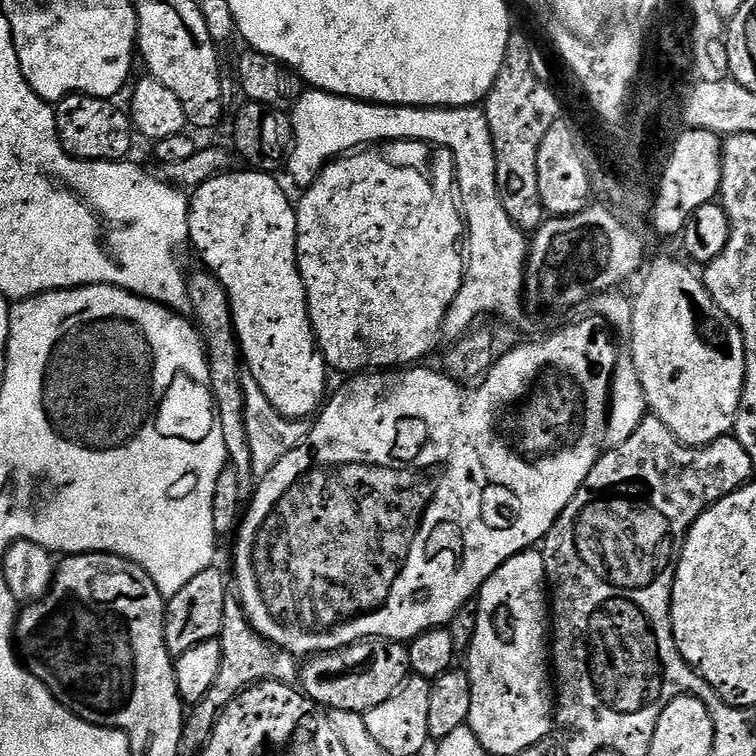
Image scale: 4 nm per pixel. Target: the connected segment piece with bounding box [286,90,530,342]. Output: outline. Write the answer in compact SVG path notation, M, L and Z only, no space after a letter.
M306 90L298 98L298 102L292 107L290 113L292 118L292 152L288 155L288 162L286 165L286 173L297 184L300 190L309 188L316 179L319 178L320 172L325 166L333 160L343 157L347 153L353 153L359 149L364 148L365 145L376 143L387 144L390 140L417 140L423 144L431 144L438 148L444 148L452 153L452 161L456 163L456 192L458 193L459 207L462 209L464 227L466 229L466 263L464 265L464 281L458 290L458 294L454 298L452 305L448 307L448 313L444 319L444 326L442 329L443 339L448 342L455 342L469 331L477 323L479 316L484 316L487 312L493 312L496 316L505 316L508 320L516 320L520 316L520 300L522 304L522 297L524 296L524 269L528 262L528 245L530 243L529 237L520 231L520 228L510 218L510 214L506 212L506 206L502 206L502 198L498 190L498 178L496 177L496 155L494 154L494 142L490 138L490 122L486 118L483 107L469 106L467 108L407 108L401 104L367 104L365 100L355 100L354 98L346 98L338 94L330 94L329 92L322 92L319 90Z

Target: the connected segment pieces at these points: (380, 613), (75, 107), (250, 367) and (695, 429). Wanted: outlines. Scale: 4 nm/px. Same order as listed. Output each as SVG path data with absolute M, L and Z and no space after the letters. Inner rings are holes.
M589 314L585 320L576 320L573 324L568 324L565 328L560 328L557 332L550 333L549 336L540 336L537 340L528 340L525 344L520 344L517 348L510 349L505 356L504 353L497 355L496 363L488 371L487 376L475 386L465 386L463 383L456 383L440 370L431 372L428 368L420 368L424 366L412 366L407 370L376 370L371 374L356 374L349 379L352 380L349 384L342 385L336 393L333 391L327 397L323 407L319 409L318 415L315 417L315 420L317 419L316 424L314 420L314 423L309 427L308 437L294 450L290 450L290 454L286 454L286 458L282 458L282 462L278 462L278 466L274 466L274 470L270 470L270 474L259 477L258 483L255 485L250 497L252 505L249 508L247 505L246 511L243 513L242 519L234 532L234 537L236 536L236 553L232 556L233 562L236 563L236 584L234 580L234 588L235 591L240 593L240 605L244 607L244 613L247 614L248 620L254 626L254 630L258 630L258 634L262 634L270 642L274 642L279 648L286 650L292 656L311 658L319 656L321 652L333 652L339 648L357 644L360 640L375 638L378 640L410 642L415 636L427 632L430 628L443 628L451 625L451 620L463 610L464 603L468 599L471 601L479 593L480 587L511 556L519 552L529 551L533 546L539 545L543 541L550 529L555 526L557 518L562 514L562 510L566 510L566 506L574 498L574 494L578 494L578 490L586 482L590 470L598 462L602 449L605 447L604 435L608 429L608 405L612 399L612 375L616 369L618 359L616 340L612 335L614 335L614 329L608 321L598 315ZM548 432L552 432L552 452L544 453L544 439L547 438Z
M73 94L55 105L56 129L62 146L76 160L123 161L132 148L134 129L129 113L103 96Z
M229 170L210 178L191 193L188 206L188 238L191 247L194 246L200 251L200 256L204 259L205 264L203 267L215 276L226 290L228 305L232 307L232 327L236 330L236 339L240 346L243 363L246 365L247 375L252 376L254 382L258 382L262 394L266 394L266 398L270 398L270 404L274 406L274 410L278 410L290 420L303 420L311 417L325 403L326 393L329 391L328 375L330 375L330 369L324 363L324 356L320 352L320 346L316 342L316 334L312 330L312 320L308 317L308 295L300 277L300 268L296 265L296 210L293 201L288 201L283 186L276 181L277 177L273 173L255 170L243 171Z
M656 260L652 264L652 269L651 264L647 269L648 277L645 278L640 293L632 300L630 358L638 370L638 378L642 382L651 415L662 421L676 435L676 439L689 448L705 448L707 444L729 435L735 429L736 411L742 402L746 378L746 346L740 327L729 316L717 315L717 306L705 288L703 279L697 273L695 276L683 264L685 261L680 260ZM707 320L712 328L720 324L720 352L715 352L700 337L700 324L706 323Z

